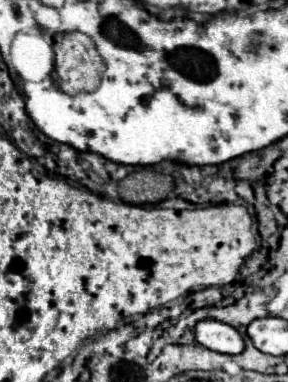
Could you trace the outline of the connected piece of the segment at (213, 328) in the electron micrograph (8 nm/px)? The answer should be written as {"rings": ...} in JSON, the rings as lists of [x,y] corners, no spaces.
{"rings":[[[200,320],[196,324],[196,340],[214,352],[240,354],[244,350],[244,338],[236,328],[218,320]]]}

